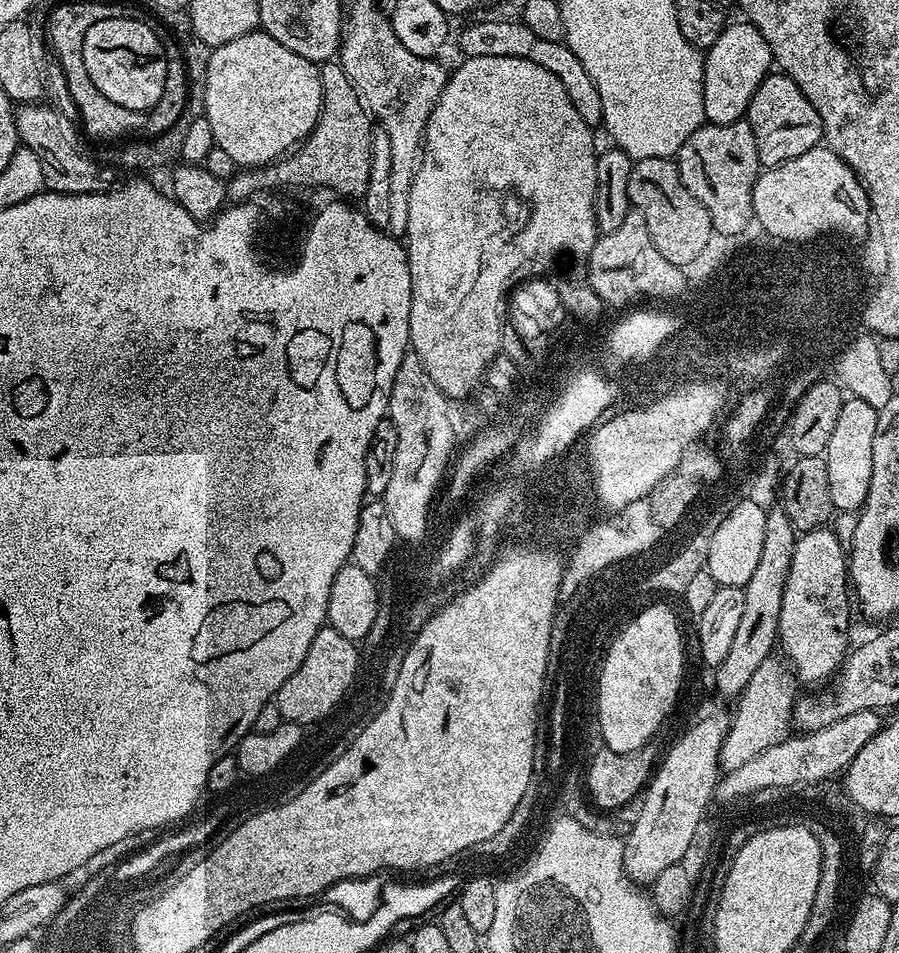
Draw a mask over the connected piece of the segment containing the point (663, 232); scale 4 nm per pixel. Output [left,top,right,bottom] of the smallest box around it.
[628,158,711,262]

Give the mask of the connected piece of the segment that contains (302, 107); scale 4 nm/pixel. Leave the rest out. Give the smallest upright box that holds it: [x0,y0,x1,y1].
[202,30,322,169]

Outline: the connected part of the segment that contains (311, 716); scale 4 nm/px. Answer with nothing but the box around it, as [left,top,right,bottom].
[274,626,361,726]

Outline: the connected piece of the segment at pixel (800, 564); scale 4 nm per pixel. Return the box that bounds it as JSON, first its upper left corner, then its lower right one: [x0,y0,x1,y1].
[778,526,850,686]

